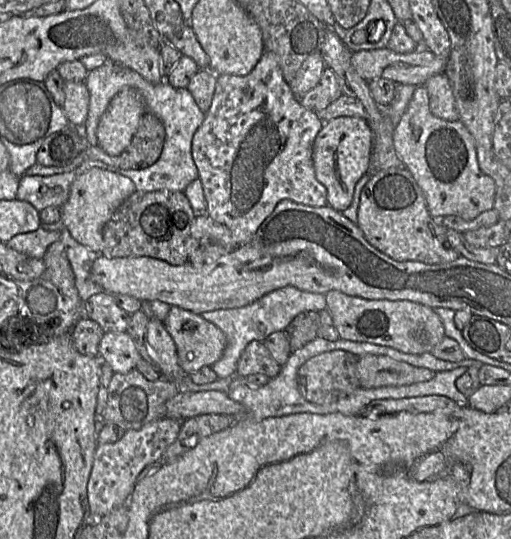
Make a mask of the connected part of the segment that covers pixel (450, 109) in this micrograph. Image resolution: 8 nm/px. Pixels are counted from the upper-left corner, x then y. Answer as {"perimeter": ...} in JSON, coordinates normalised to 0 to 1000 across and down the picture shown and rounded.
{"perimeter":[[[867,135],[838,145],[828,160],[838,173],[841,206],[851,217],[875,224],[900,223],[883,156]]]}

